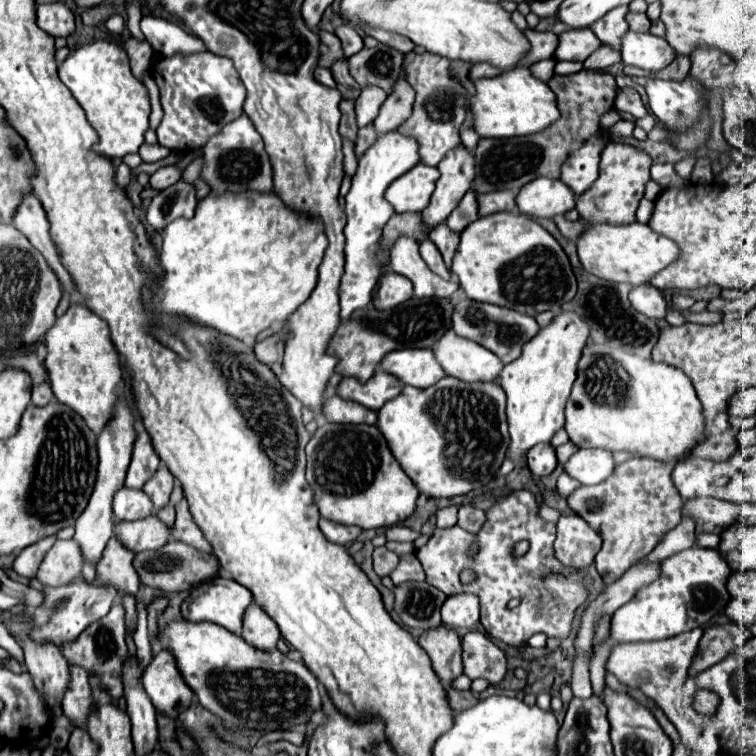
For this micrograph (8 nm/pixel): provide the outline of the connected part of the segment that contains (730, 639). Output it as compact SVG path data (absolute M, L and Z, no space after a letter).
M736 622L709 626L704 630L698 652L688 670L688 676L696 676L696 674L704 672L706 668L714 666L724 656L734 652L736 648L742 648L750 636L752 634L742 624L736 624Z

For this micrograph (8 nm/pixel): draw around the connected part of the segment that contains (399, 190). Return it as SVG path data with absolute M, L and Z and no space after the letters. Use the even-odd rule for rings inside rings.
M416 164L412 170L408 170L404 176L396 178L388 186L386 200L394 206L398 214L422 212L428 206L438 178L438 168Z

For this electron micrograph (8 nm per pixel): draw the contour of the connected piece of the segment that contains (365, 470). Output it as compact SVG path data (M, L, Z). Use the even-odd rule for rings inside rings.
M320 424L306 446L306 480L314 490L314 502L322 516L358 528L388 528L416 512L420 490L400 468L386 438L368 424Z

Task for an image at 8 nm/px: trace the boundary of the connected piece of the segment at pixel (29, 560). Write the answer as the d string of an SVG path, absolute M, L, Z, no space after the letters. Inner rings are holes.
M48 536L48 538L40 540L40 542L24 548L24 550L18 554L18 558L14 560L14 570L18 572L18 576L24 576L24 578L32 580L32 578L36 576L36 572L38 572L38 566L40 566L40 562L42 562L44 554L50 550L50 546L52 546L54 542L56 542L56 538L54 538L54 536Z

